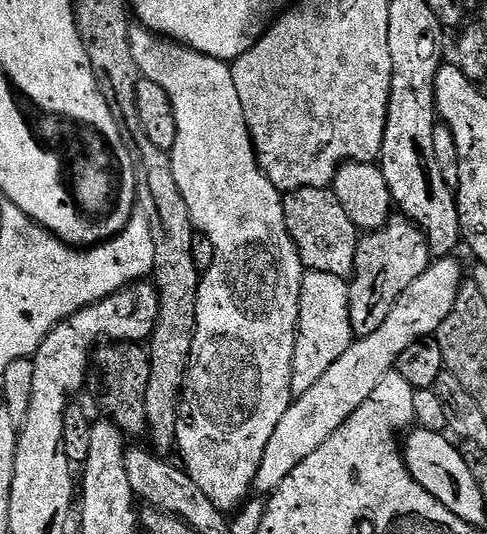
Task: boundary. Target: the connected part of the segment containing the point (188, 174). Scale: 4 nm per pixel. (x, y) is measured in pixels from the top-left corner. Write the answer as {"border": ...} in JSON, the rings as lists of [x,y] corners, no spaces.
{"border":[[[142,25],[132,26],[129,43],[133,49],[133,61],[137,65],[140,76],[149,81],[155,81],[169,93],[169,101],[173,105],[173,113],[177,117],[177,141],[169,152],[171,156],[171,169],[173,181],[177,183],[177,189],[181,189],[181,197],[185,197],[185,205],[189,207],[189,217],[196,232],[207,238],[213,245],[213,265],[208,271],[202,272],[199,281],[199,292],[197,293],[197,329],[193,337],[193,349],[187,362],[187,376],[183,379],[183,394],[179,404],[179,420],[177,421],[177,433],[175,434],[175,446],[177,455],[180,455],[182,466],[187,475],[217,505],[224,513],[231,510],[246,497],[252,494],[255,474],[261,463],[261,457],[265,451],[265,445],[269,443],[269,437],[273,437],[273,429],[277,429],[277,421],[285,417],[290,409],[293,396],[291,394],[291,370],[293,369],[293,353],[295,352],[295,334],[299,328],[299,298],[301,297],[301,285],[305,268],[301,257],[297,253],[295,243],[289,237],[285,225],[285,213],[283,212],[283,195],[265,177],[265,173],[259,170],[259,159],[255,155],[255,146],[251,140],[251,134],[245,121],[245,109],[241,109],[241,97],[237,97],[237,85],[233,85],[233,73],[230,66],[224,60],[214,59],[205,53],[197,53],[192,47],[184,47],[182,43],[164,39],[163,36],[147,30]]]}

